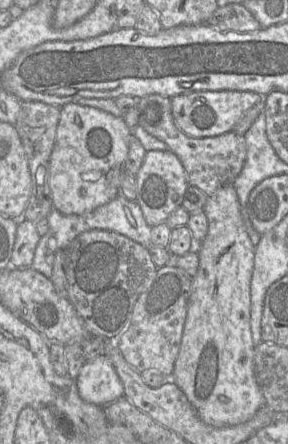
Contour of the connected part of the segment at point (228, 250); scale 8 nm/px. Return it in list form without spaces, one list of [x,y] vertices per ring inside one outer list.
[[[232,184],[208,196],[203,212],[208,219],[208,232],[200,243],[199,268],[192,279],[172,380],[185,393],[203,422],[221,428],[248,421],[265,405],[255,376],[255,346],[251,332],[251,279],[256,247],[246,231]]]

